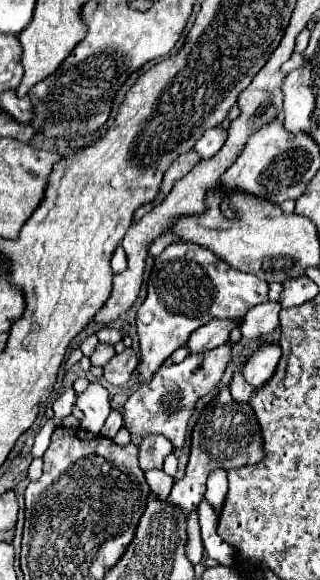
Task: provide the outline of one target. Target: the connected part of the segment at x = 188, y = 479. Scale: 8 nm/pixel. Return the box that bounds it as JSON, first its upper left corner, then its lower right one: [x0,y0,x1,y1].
[170,390,264,514]

